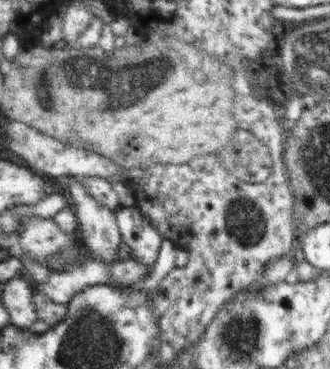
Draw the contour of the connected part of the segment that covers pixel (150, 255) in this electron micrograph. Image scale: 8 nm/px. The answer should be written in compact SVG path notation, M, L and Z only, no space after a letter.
M120 207L115 212L120 237L130 250L131 257L142 265L154 265L163 239L149 219L135 207Z

